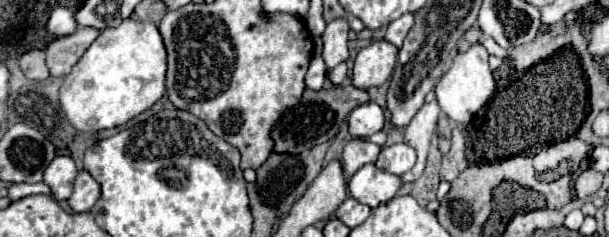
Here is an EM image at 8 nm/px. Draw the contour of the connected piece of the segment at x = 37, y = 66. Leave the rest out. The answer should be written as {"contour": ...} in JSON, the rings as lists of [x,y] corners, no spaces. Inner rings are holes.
{"contour":[[[32,49],[24,53],[20,57],[20,69],[28,79],[34,79],[34,81],[44,81],[50,75],[44,61],[44,51],[40,49]]]}

